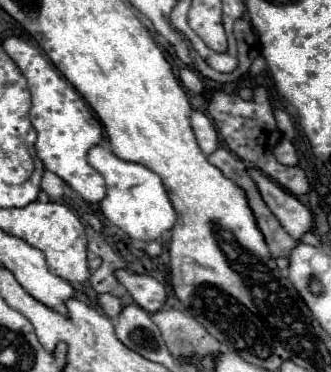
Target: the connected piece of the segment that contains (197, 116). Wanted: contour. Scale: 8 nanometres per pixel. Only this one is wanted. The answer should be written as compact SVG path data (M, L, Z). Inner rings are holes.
M193 111L191 113L191 127L193 127L193 133L197 137L201 151L205 155L211 155L219 147L219 139L217 139L217 131L215 131L213 121L205 113Z

